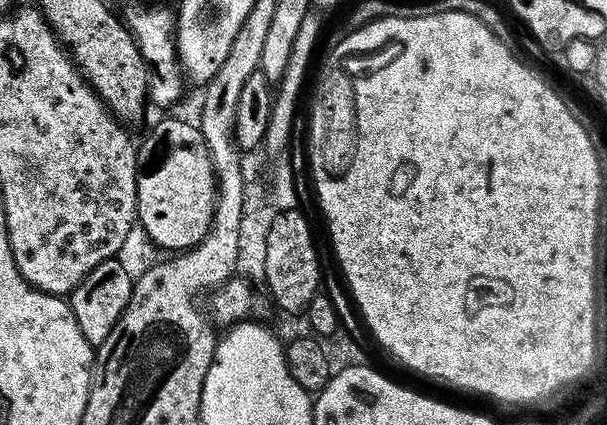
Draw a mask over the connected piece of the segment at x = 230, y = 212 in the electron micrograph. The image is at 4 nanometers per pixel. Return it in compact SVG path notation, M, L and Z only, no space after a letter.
M241 161L233 166L226 166L226 162L217 162L214 166L222 166L222 178L218 182L226 182L226 198L222 198L222 210L214 210L213 225L209 233L193 249L187 249L177 256L170 256L167 262L162 260L153 263L160 280L166 280L166 292L170 292L170 298L184 298L188 292L188 298L196 298L201 295L201 290L209 286L218 288L227 280L233 279L236 274L237 264L237 230L240 228L244 189L242 190Z

